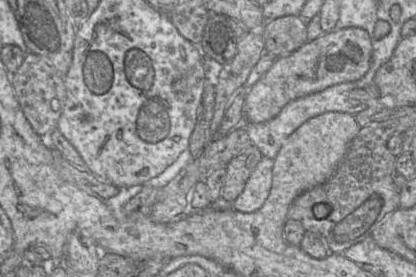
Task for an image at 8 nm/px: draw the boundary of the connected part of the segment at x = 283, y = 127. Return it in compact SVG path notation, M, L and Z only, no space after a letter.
M346 82L339 83L329 86L320 92L308 94L304 97L290 101L282 108L278 115L269 121L263 123L251 123L244 120L239 127L244 127L249 138L251 139L252 145L260 151L262 156L274 160L285 140L310 118L326 112L345 112L355 116L357 113L365 110L367 107L366 102L361 102L357 106L351 106L349 104L348 95L350 91L356 88L364 88L371 98L380 97L379 88L374 82L369 85L362 85L359 87L356 87L356 85L350 83L346 84Z

